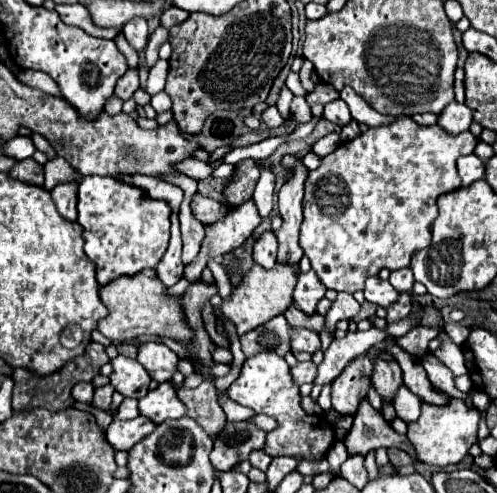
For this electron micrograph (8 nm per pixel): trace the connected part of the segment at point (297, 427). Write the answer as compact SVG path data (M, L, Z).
M263 351L255 357L245 359L239 377L227 389L229 397L237 403L253 409L255 413L269 415L277 421L277 427L267 433L263 451L269 457L295 457L299 461L323 461L329 447L333 445L333 427L323 415L307 413L301 407L301 391L293 381L291 369L283 357L273 355L271 351Z

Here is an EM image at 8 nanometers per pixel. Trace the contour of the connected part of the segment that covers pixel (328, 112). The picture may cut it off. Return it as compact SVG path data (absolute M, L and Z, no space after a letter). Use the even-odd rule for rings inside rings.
M335 99L335 101L329 101L325 103L325 111L323 111L323 117L329 119L331 123L335 125L347 125L351 121L351 113L349 113L349 107L343 99Z

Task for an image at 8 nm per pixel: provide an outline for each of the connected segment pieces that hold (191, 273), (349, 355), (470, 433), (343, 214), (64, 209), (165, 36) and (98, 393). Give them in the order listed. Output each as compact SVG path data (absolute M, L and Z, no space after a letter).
M245 201L243 205L229 211L221 221L205 227L205 241L201 247L201 253L195 261L185 265L185 279L189 283L197 283L201 279L201 271L207 265L209 257L219 257L235 247L239 247L253 229L261 223L261 217L257 213L257 207L253 201Z
M371 327L369 331L355 331L355 333L347 333L343 339L333 339L329 349L325 351L325 357L319 365L319 375L315 379L315 383L325 385L331 383L349 361L361 357L369 347L373 345L381 345L385 337L385 331Z
M449 397L445 405L429 405L423 401L421 417L415 423L409 423L407 437L413 443L419 461L445 467L445 465L459 463L467 455L471 445L477 443L479 421L481 421L481 411L477 411L475 407L469 407L463 399Z
M399 117L395 123L391 125L381 125L381 127L371 127L369 131L361 133L359 137L341 143L333 153L329 153L327 157L321 159L321 165L313 171L309 171L309 177L305 181L305 199L303 199L303 223L301 223L301 237L299 237L299 245L305 251L305 255L311 261L311 267L315 269L315 273L319 275L319 279L323 281L325 287L335 289L335 291L345 291L345 293L355 293L357 289L363 289L363 283L367 277L377 275L383 267L387 269L401 269L401 267L409 267L411 257L425 249L431 243L431 225L437 217L437 197L443 193L449 193L453 189L461 187L461 179L457 175L455 169L455 161L461 155L469 155L473 153L477 145L477 137L471 131L463 131L461 135L449 135L447 131L441 131L439 125L431 125L431 127L423 127L417 125L411 117Z
M57 183L51 189L51 197L57 205L57 211L67 219L67 221L77 221L77 187L79 183Z
M157 27L155 33L151 35L149 45L147 45L147 51L145 51L149 67L153 67L153 63L155 63L155 55L157 55L159 47L161 47L165 41L169 41L169 29L165 29L165 27Z
M103 385L103 387L97 387L95 389L95 399L93 399L93 407L101 409L101 411L107 411L111 407L111 395L113 395L113 387L111 385Z

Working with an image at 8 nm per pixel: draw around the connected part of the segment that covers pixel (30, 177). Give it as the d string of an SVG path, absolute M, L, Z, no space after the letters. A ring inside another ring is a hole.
M33 157L23 159L17 163L17 167L13 167L13 171L9 171L9 175L13 175L15 179L25 179L25 183L37 183L43 185L43 165L37 163Z

